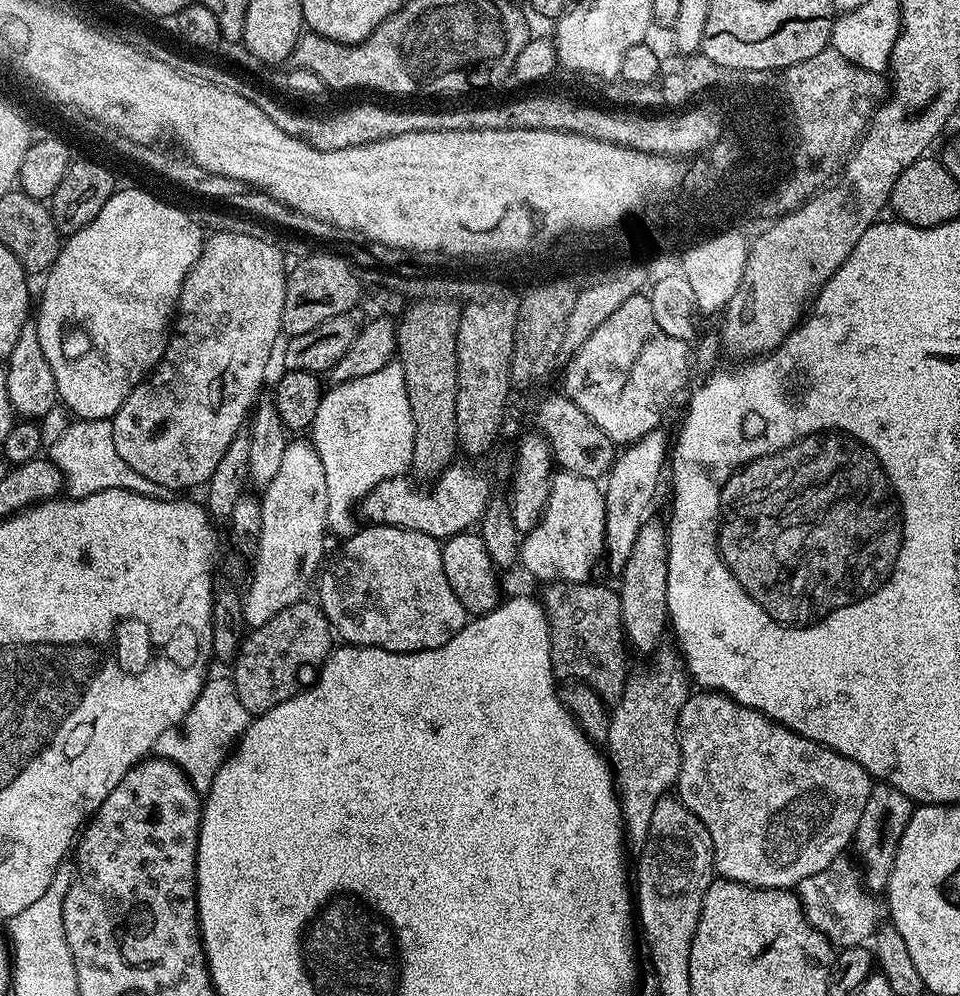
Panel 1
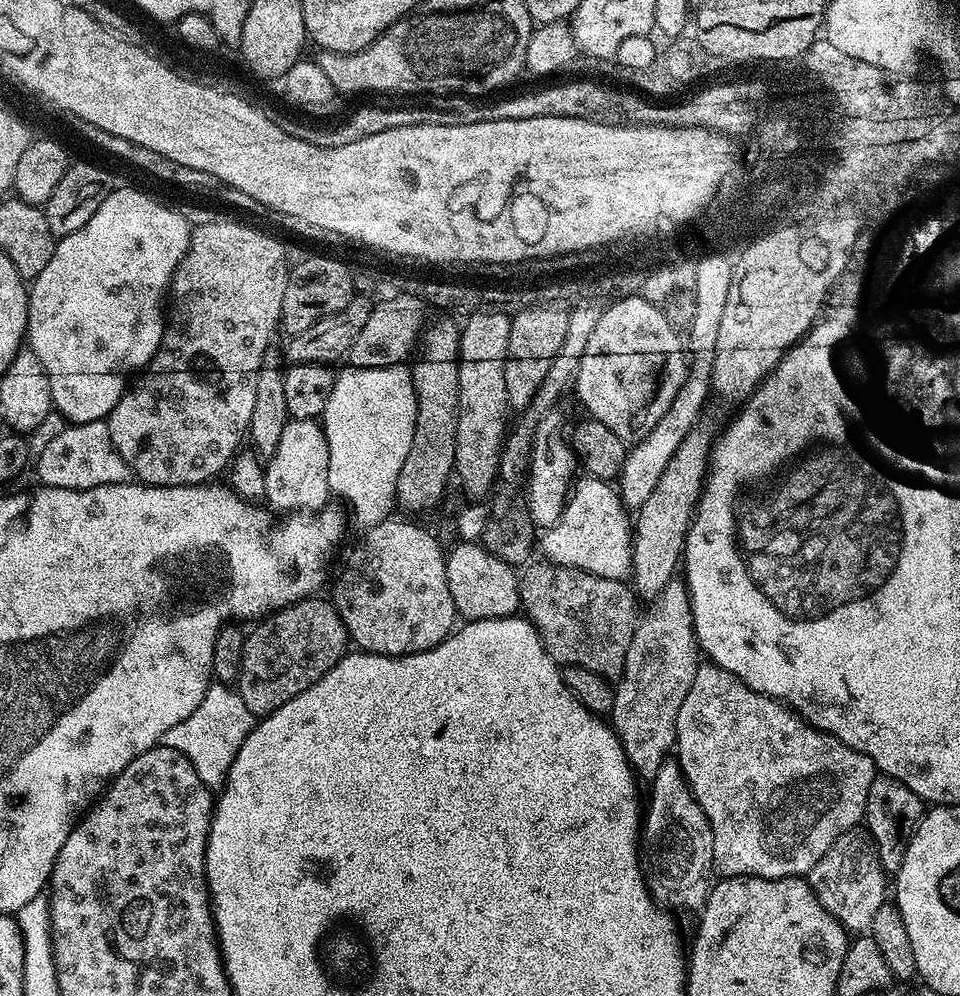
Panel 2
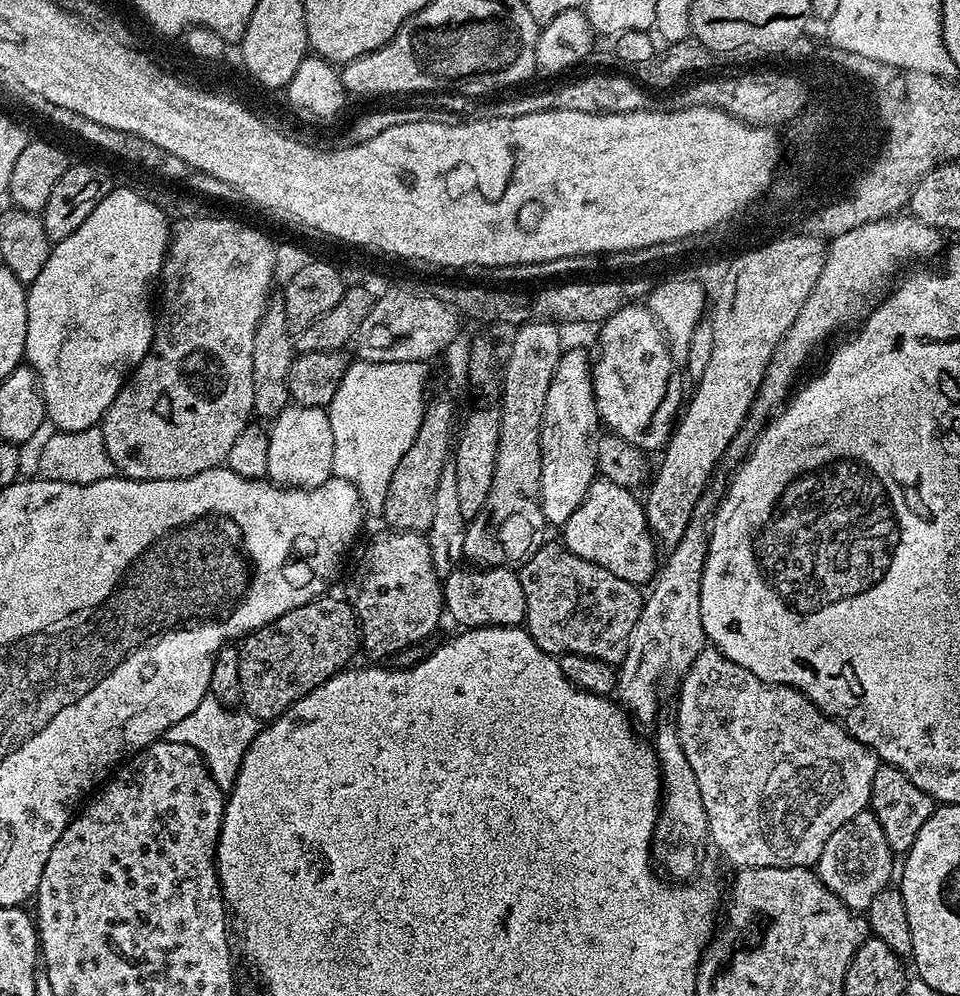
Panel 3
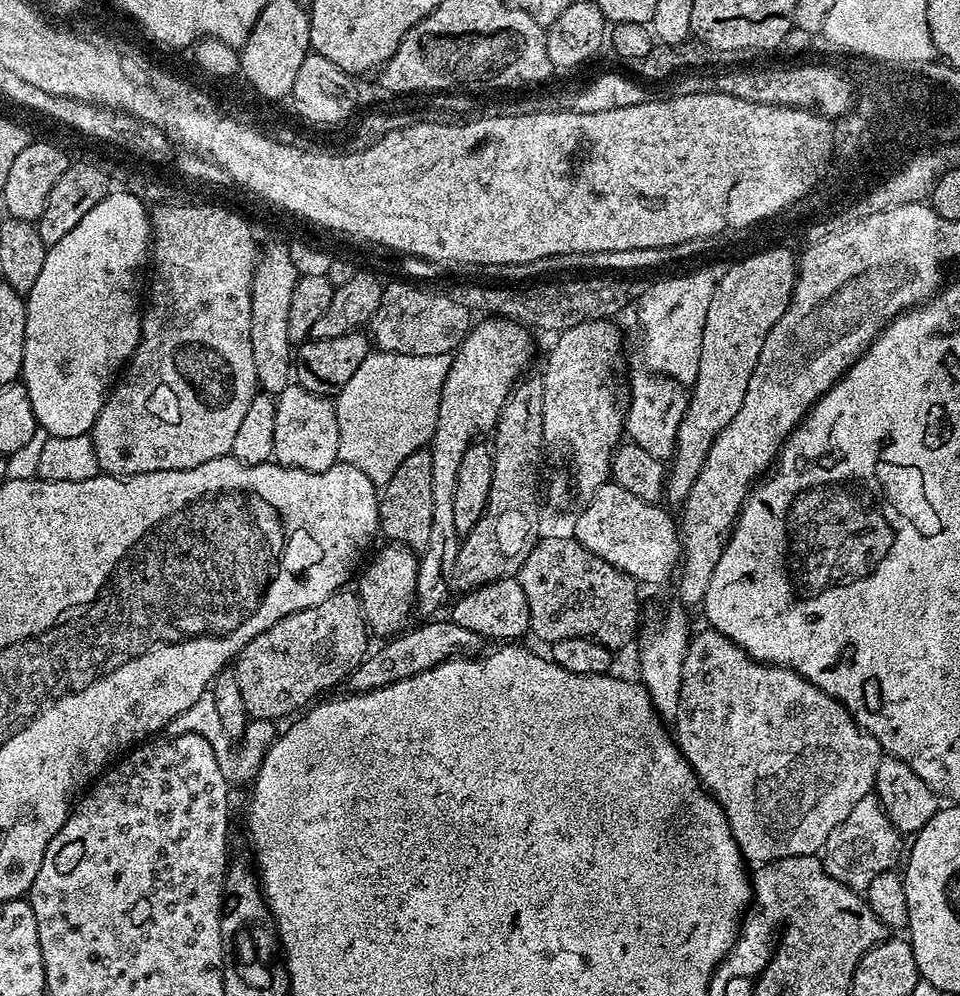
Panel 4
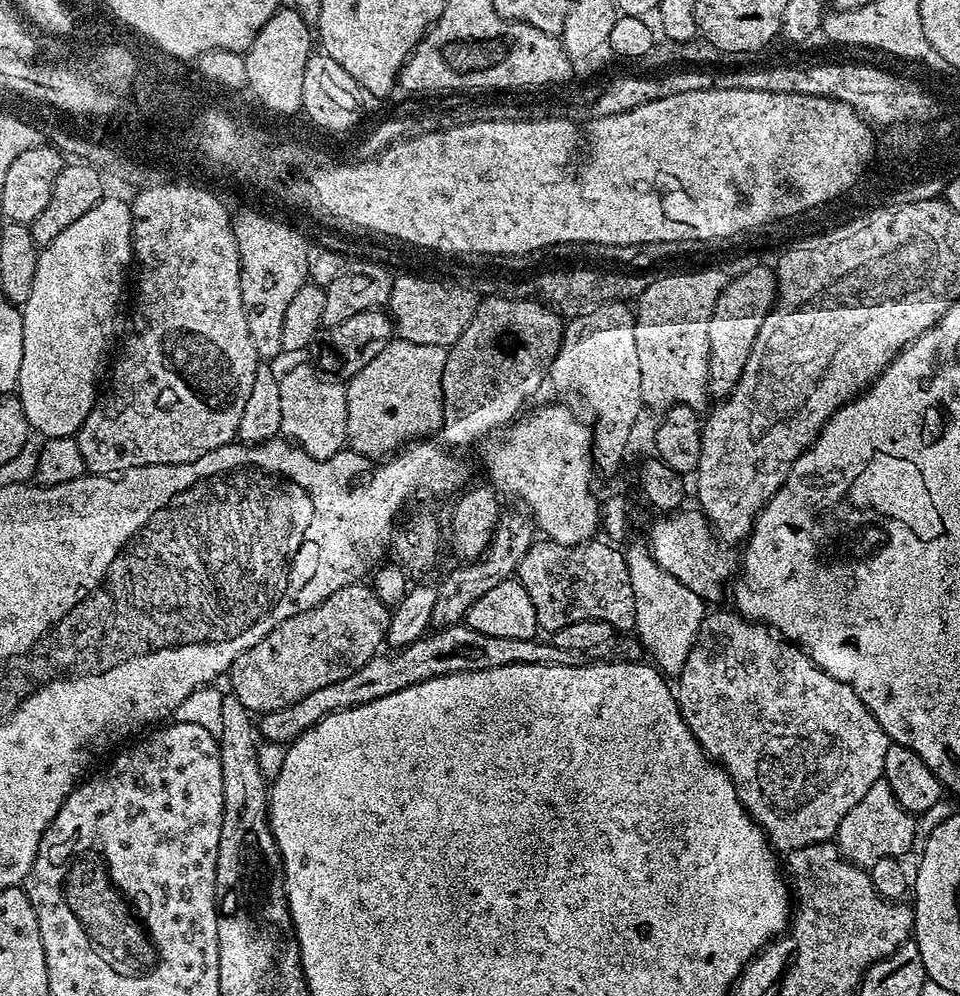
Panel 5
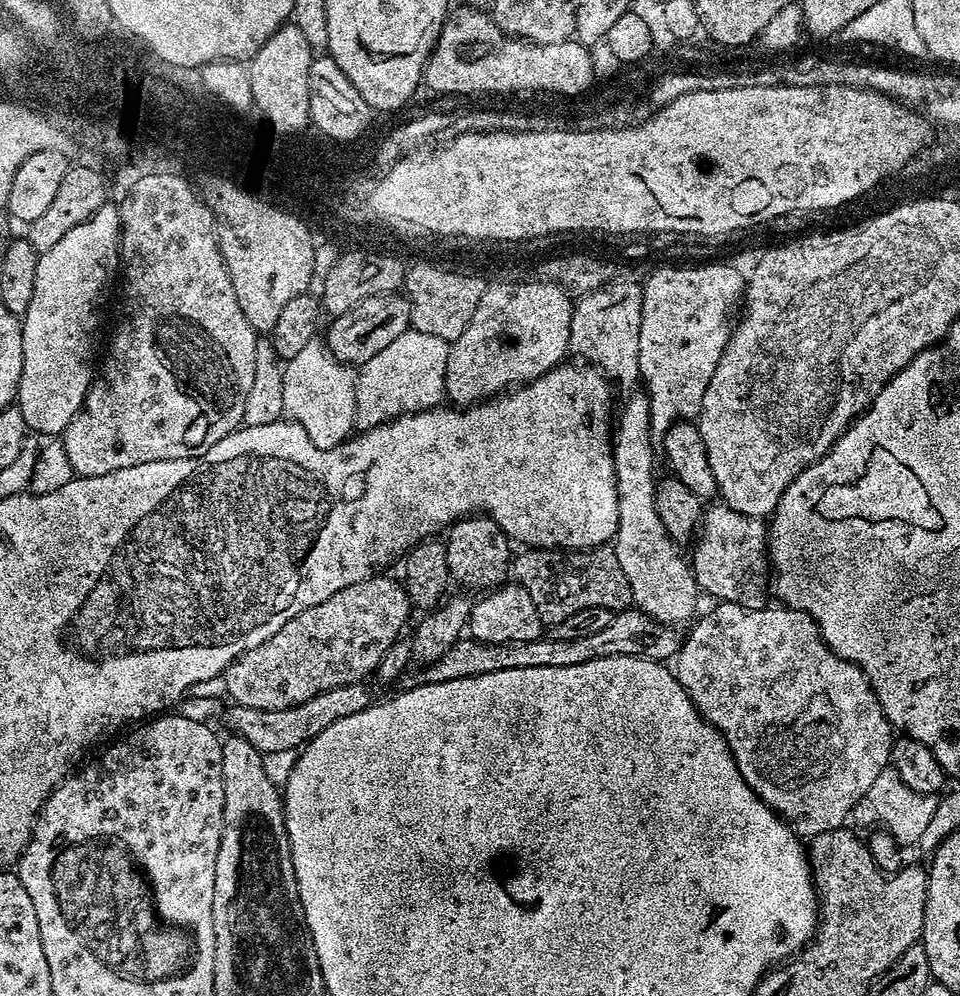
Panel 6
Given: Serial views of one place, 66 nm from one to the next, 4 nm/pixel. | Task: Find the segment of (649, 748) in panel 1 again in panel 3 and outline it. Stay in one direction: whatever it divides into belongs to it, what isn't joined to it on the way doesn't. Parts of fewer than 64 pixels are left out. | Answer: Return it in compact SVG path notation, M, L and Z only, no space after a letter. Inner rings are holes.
M693 518L686 526L684 537L667 553L668 561L659 565L644 596L644 609L634 626L624 663L619 665L615 690L619 703L631 713L637 725L657 723L662 708L660 691L666 687L675 689L706 646L700 583L709 539L709 525Z

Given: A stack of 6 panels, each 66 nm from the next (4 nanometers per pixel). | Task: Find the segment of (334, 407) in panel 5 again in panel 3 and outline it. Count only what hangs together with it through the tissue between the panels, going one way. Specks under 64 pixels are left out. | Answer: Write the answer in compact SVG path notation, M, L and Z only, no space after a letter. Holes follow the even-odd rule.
M289 404L268 430L267 477L283 487L316 488L331 479L334 434L327 411L318 407Z

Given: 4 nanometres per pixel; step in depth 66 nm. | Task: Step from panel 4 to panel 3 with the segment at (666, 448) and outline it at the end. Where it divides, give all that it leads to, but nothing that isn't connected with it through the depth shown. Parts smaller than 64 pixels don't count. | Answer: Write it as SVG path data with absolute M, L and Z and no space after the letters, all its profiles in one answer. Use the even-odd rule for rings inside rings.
M639 303L618 310L616 314L601 323L598 330L600 330L600 341L596 344L596 356L594 352L594 359L591 361L592 393L596 399L596 409L603 427L609 433L621 436L634 447L641 448L646 454L659 453L672 436L682 401L686 396L686 388L684 392L683 386L680 385L678 364L672 361L674 353L669 348L668 341L664 339L664 334L652 317L652 313Z

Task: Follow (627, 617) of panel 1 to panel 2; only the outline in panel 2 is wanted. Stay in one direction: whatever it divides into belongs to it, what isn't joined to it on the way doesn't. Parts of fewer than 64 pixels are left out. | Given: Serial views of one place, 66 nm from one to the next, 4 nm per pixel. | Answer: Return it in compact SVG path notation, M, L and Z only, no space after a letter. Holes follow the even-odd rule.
M698 430L688 432L687 436L674 450L674 454L668 459L668 465L662 470L662 476L658 478L658 484L654 490L650 490L650 498L642 502L642 506L635 513L634 527L632 530L632 574L630 587L637 597L640 596L647 602L655 601L678 572L678 563L682 558L684 546L684 534L695 511L705 476L710 471L710 436Z

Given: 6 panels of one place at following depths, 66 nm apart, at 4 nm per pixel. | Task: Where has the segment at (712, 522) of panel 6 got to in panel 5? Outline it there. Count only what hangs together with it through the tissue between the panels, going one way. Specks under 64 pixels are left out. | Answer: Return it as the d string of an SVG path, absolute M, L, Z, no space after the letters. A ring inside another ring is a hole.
M677 510L656 518L660 520L653 522L652 533L649 534L647 543L650 545L653 558L662 570L668 571L674 578L680 580L682 586L689 587L705 602L711 602L723 594L724 583L728 579L729 581L733 579L738 568L738 556L728 549L731 547L718 542L718 537L703 512L684 511Z

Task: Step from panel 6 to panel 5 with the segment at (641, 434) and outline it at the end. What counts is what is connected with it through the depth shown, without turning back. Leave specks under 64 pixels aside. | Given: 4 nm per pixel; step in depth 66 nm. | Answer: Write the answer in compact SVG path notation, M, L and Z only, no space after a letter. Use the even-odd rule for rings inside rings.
M643 543L625 547L624 562L634 595L635 635L639 645L652 656L651 661L668 676L679 675L686 655L706 615L706 602L689 587L682 586L666 570L657 565L651 551Z

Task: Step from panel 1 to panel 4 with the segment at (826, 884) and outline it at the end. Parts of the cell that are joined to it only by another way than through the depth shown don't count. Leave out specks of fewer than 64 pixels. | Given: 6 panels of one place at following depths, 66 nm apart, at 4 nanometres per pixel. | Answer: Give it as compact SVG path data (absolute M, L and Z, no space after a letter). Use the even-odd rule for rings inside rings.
M869 794L854 806L854 810L850 810L850 814L846 814L846 822L837 826L824 844L822 859L825 871L847 888L867 890L878 874L891 872L901 863L900 840L902 834L892 825L883 805L875 795Z

